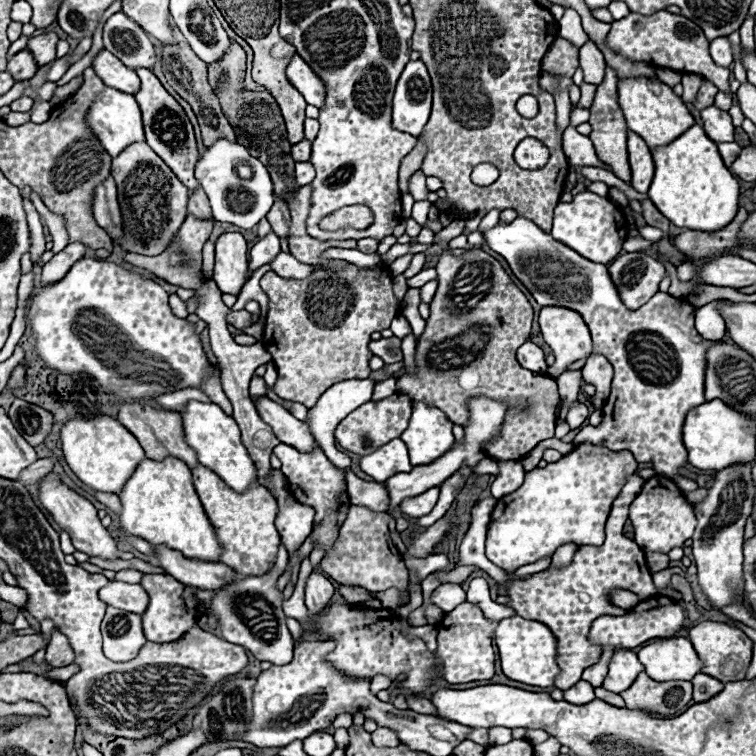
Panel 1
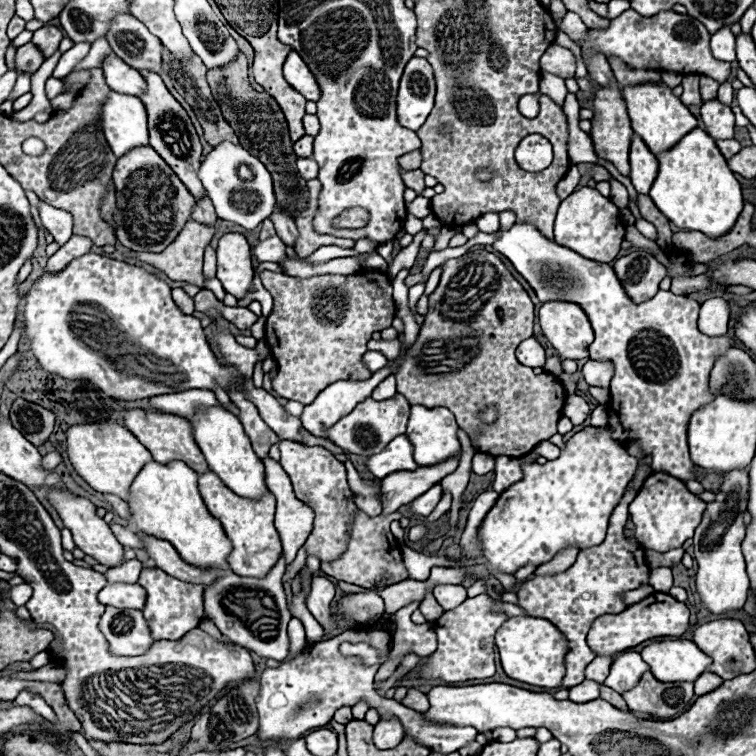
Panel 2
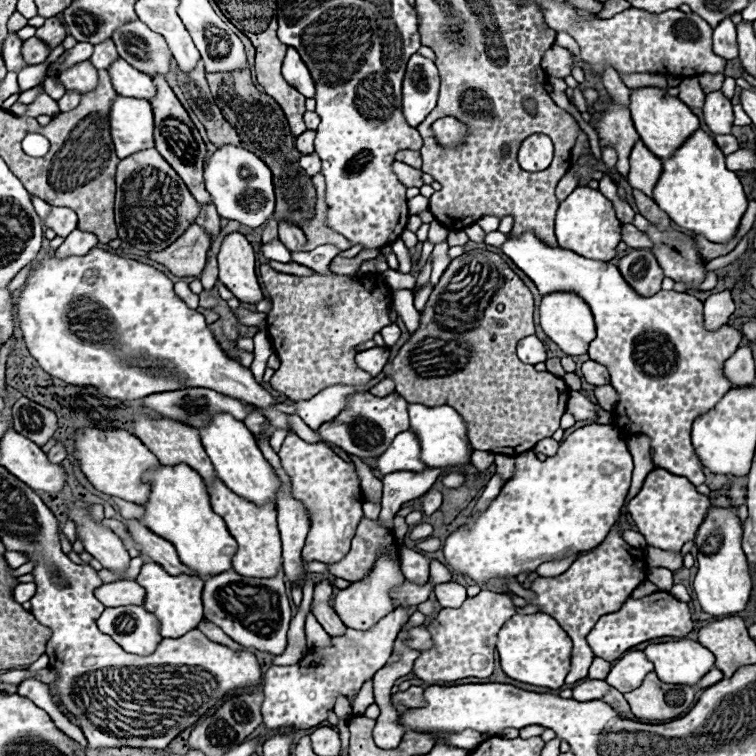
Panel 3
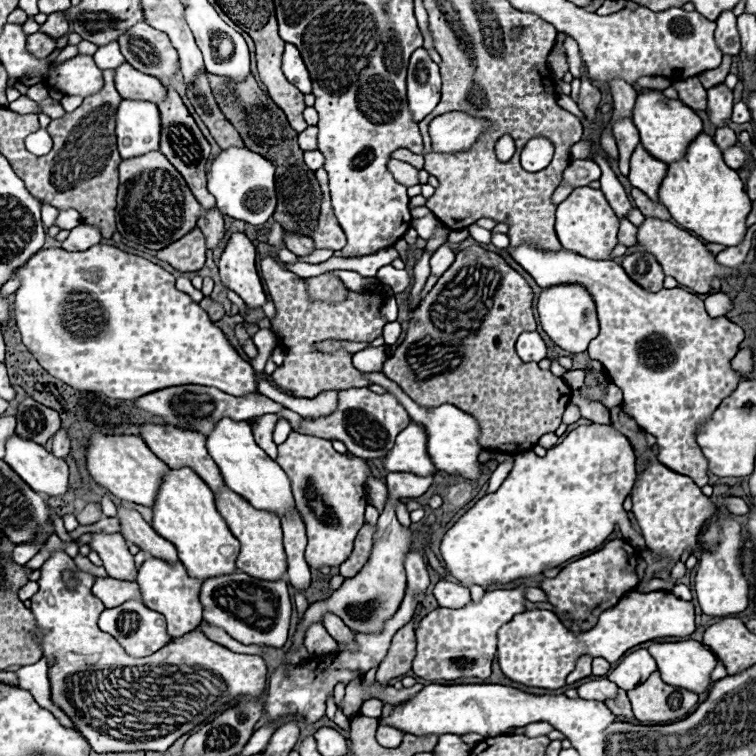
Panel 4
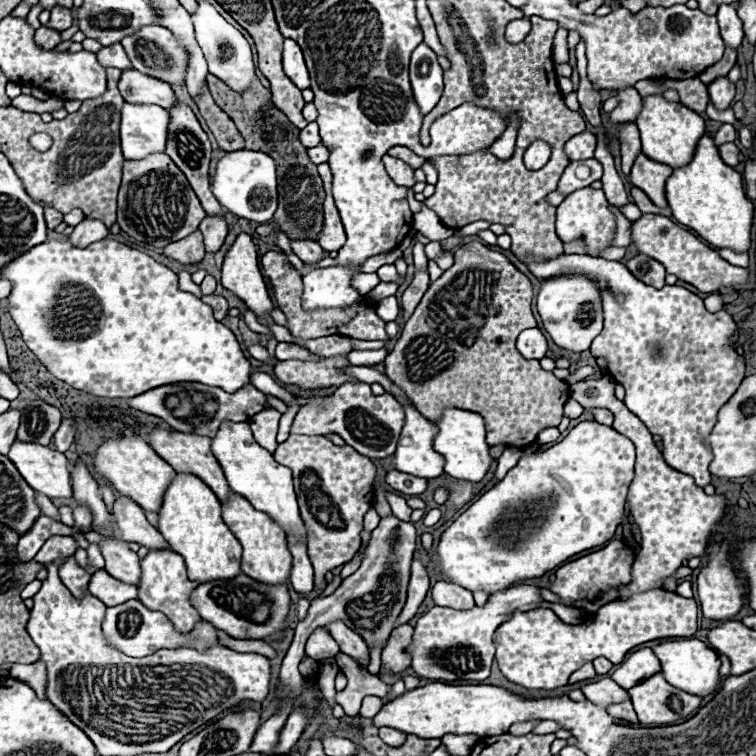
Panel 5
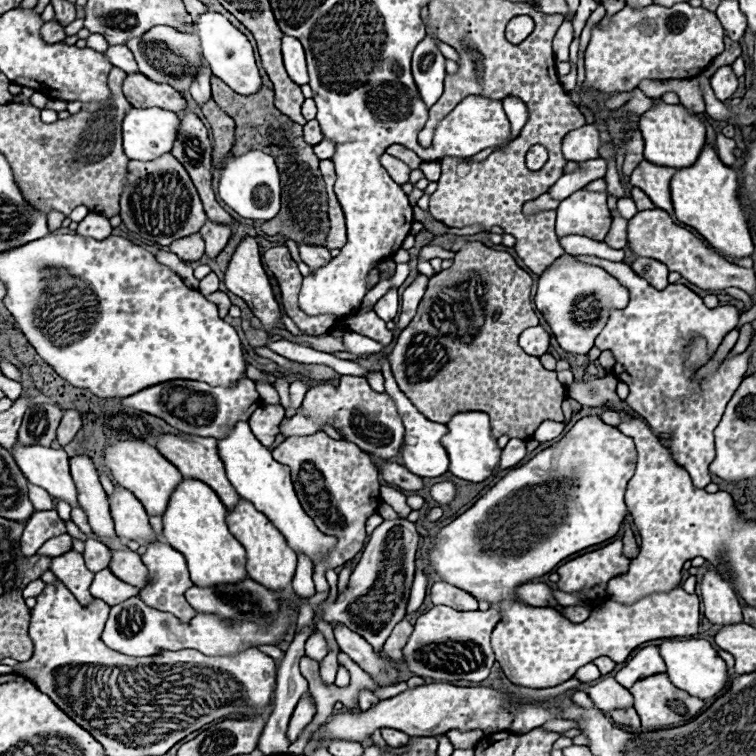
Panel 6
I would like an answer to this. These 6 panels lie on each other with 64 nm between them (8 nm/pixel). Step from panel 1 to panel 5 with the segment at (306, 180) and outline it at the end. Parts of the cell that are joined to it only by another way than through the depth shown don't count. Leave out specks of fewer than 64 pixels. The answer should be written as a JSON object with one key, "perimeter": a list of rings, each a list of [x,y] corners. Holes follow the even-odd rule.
{"perimeter":[[[320,144],[320,146],[316,146],[316,148],[312,148],[312,150],[308,150],[308,158],[310,158],[310,162],[312,164],[324,164],[326,160],[328,160],[328,150]]]}

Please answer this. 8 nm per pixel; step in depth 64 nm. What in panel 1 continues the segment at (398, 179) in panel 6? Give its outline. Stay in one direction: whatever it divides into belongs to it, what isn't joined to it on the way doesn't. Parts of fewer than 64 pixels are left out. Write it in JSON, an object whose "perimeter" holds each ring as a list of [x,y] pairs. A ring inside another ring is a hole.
{"perimeter":[[[418,170],[416,174],[412,174],[410,178],[410,194],[414,196],[416,202],[426,200],[428,198],[428,188],[426,188],[426,176]]]}

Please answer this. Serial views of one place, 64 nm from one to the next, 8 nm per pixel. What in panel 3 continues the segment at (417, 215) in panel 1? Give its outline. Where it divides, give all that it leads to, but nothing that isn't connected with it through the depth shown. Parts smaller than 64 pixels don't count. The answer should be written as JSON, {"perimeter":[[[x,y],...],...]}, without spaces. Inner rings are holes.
{"perimeter":[[[421,194],[407,201],[408,210],[410,215],[418,215],[424,210],[428,209],[429,199]]]}

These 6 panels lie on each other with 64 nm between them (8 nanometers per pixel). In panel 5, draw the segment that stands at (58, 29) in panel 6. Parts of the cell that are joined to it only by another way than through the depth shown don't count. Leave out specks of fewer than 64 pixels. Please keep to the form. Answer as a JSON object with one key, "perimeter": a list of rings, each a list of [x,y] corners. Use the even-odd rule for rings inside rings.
{"perimeter":[[[40,26],[36,32],[34,32],[34,42],[40,50],[52,50],[60,44],[60,34],[56,34],[54,30],[46,28],[46,26]]]}

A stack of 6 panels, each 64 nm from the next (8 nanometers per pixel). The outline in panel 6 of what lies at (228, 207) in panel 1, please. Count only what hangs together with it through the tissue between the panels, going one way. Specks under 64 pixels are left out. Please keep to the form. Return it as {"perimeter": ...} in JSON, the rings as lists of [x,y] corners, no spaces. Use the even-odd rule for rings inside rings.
{"perimeter":[[[250,150],[246,154],[226,158],[220,170],[218,196],[224,204],[228,204],[242,218],[262,220],[262,222],[272,220],[280,210],[280,176],[278,176],[274,158],[260,150]],[[260,192],[264,192],[264,196],[260,196]]]}

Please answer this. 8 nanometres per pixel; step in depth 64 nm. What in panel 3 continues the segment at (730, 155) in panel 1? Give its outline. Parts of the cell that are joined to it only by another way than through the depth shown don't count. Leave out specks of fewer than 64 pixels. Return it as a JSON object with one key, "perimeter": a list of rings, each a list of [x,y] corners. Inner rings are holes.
{"perimeter":[[[728,134],[728,136],[716,136],[714,140],[716,140],[718,148],[720,148],[724,154],[732,154],[734,150],[740,148],[740,146],[738,146],[738,140],[736,140],[732,134]]]}

